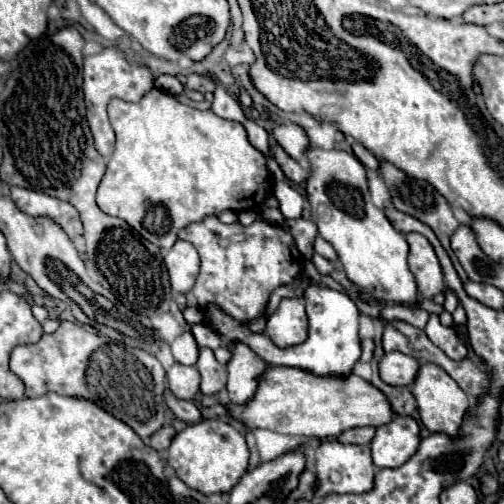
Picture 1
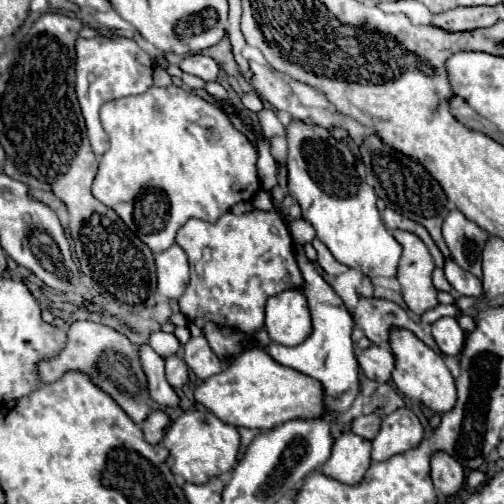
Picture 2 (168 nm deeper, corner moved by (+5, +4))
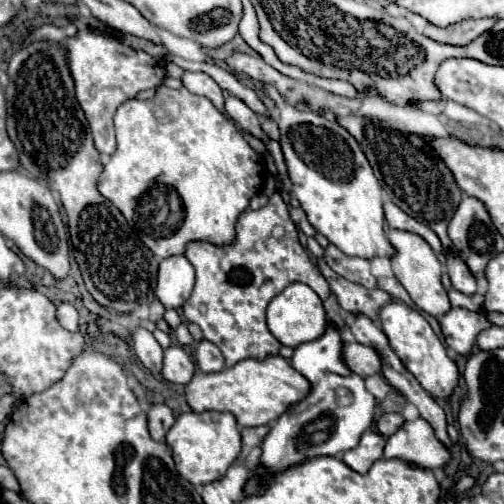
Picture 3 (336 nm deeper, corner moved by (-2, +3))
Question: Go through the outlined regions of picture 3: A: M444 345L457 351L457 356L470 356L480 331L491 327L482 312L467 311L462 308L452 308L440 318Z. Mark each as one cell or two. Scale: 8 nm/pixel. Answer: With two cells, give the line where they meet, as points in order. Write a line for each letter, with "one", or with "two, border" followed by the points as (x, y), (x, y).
A: one

